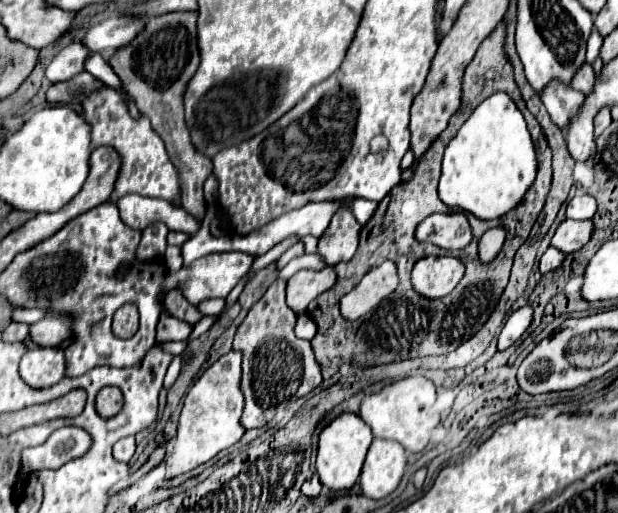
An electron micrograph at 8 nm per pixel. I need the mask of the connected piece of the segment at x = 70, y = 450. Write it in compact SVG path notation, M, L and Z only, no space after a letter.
M61 427L55 430L43 445L23 451L23 473L41 469L59 469L67 461L81 457L91 445L87 433L79 427Z

